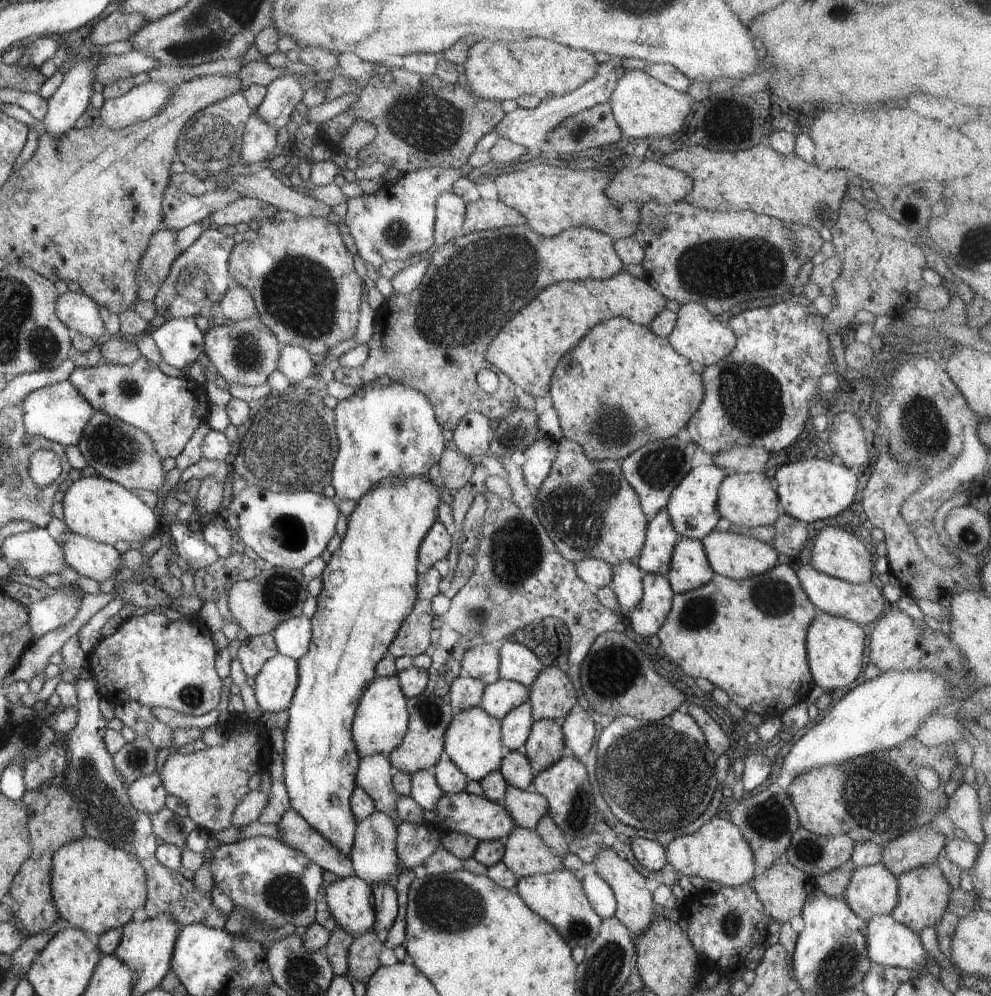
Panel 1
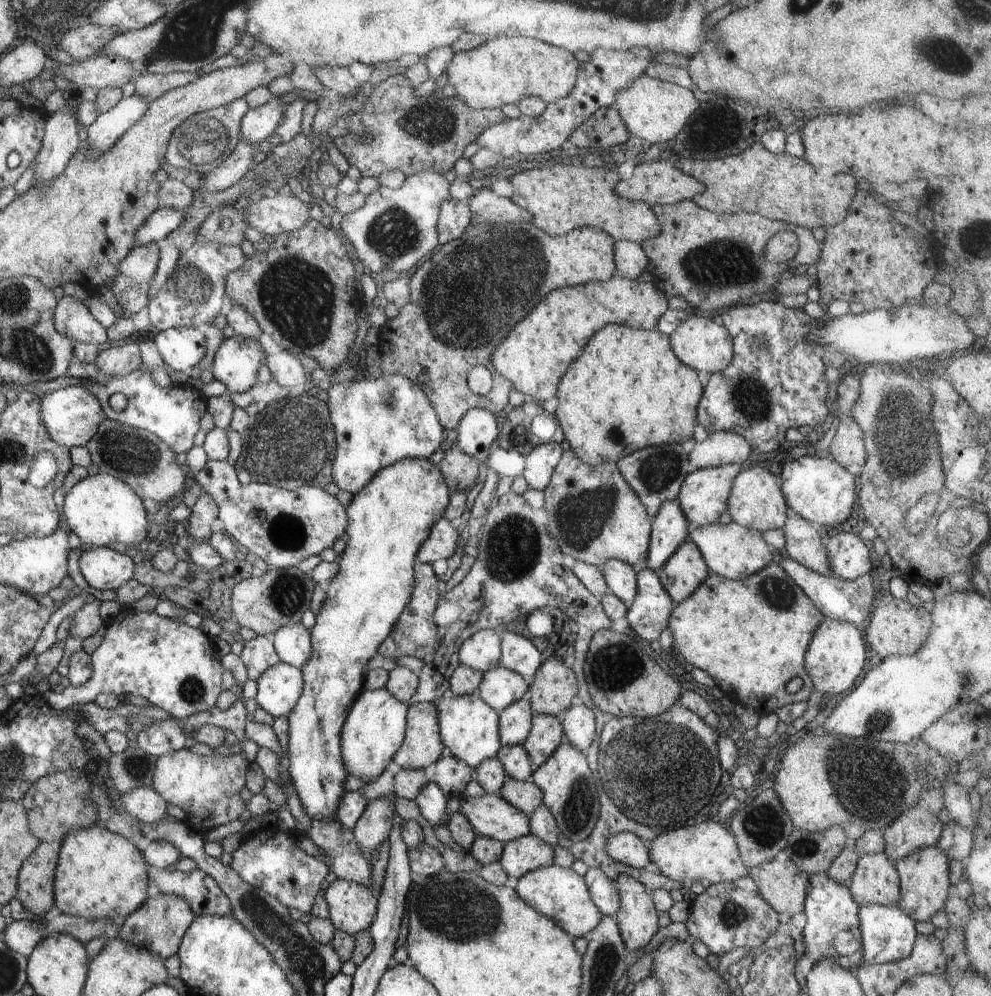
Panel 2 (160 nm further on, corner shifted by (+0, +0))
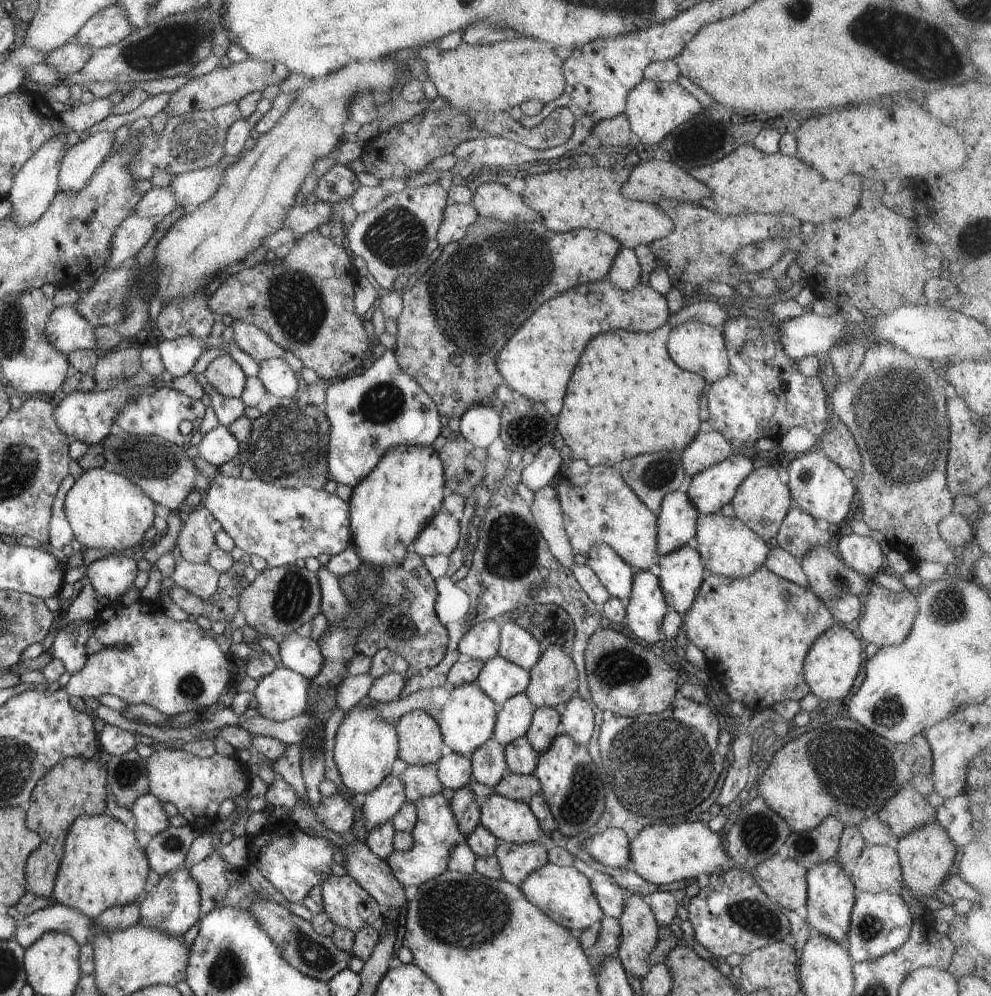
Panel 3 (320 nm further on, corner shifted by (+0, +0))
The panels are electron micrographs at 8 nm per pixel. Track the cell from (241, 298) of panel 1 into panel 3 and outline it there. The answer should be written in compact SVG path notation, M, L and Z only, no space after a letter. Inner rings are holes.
M234 321L232 327L235 344L246 354L250 354L256 362L261 363L272 357L289 357L288 352L257 326L242 321Z

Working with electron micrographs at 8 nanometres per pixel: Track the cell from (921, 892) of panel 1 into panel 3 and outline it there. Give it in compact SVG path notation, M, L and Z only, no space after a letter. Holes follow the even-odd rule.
M937 818L923 827L915 828L907 835L901 836L897 840L895 849L899 854L905 885L910 888L914 898L919 896L937 897L940 893L939 886L949 878L948 870L954 864L954 856L956 856L956 845Z

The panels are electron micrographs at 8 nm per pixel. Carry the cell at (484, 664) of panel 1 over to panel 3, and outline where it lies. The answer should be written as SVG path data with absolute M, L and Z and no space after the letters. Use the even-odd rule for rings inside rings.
M486 619L469 628L458 642L460 656L486 662L498 655L501 626L494 619Z

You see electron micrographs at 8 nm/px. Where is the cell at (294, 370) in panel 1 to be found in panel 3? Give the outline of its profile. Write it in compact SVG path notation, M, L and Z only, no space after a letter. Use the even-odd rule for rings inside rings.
M272 357L262 361L259 366L257 377L273 401L284 396L294 398L298 390L298 380L294 375L296 363L290 357Z

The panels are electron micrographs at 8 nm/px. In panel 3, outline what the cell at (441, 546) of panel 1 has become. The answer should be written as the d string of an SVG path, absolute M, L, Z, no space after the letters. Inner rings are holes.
M449 512L436 513L410 544L421 557L448 556L460 542L460 523Z

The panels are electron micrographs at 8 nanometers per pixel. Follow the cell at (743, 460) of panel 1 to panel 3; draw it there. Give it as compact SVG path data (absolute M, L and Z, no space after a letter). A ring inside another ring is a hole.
M716 430L698 431L694 440L681 452L681 461L688 476L722 462L736 452L732 443Z

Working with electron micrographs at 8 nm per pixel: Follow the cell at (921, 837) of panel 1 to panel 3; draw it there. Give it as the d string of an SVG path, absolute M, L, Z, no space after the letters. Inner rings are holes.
M904 783L897 794L888 799L877 812L879 819L889 826L899 839L915 828L923 827L936 819L936 809L926 796L919 793L911 783Z

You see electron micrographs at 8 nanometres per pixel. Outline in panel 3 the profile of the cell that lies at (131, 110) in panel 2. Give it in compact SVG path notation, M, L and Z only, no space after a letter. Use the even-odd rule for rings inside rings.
M96 132L65 152L58 175L59 192L73 195L87 185L94 171L108 158L114 134Z

